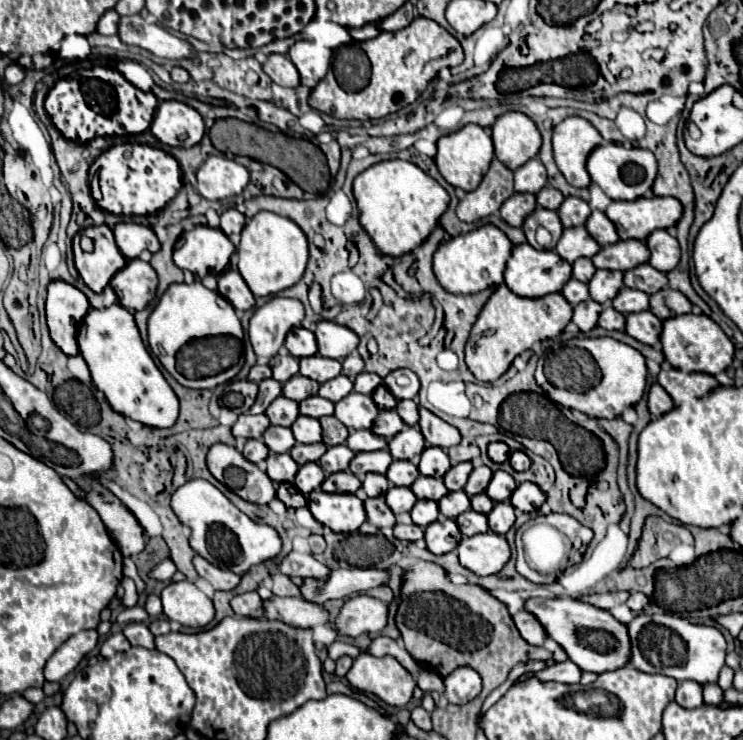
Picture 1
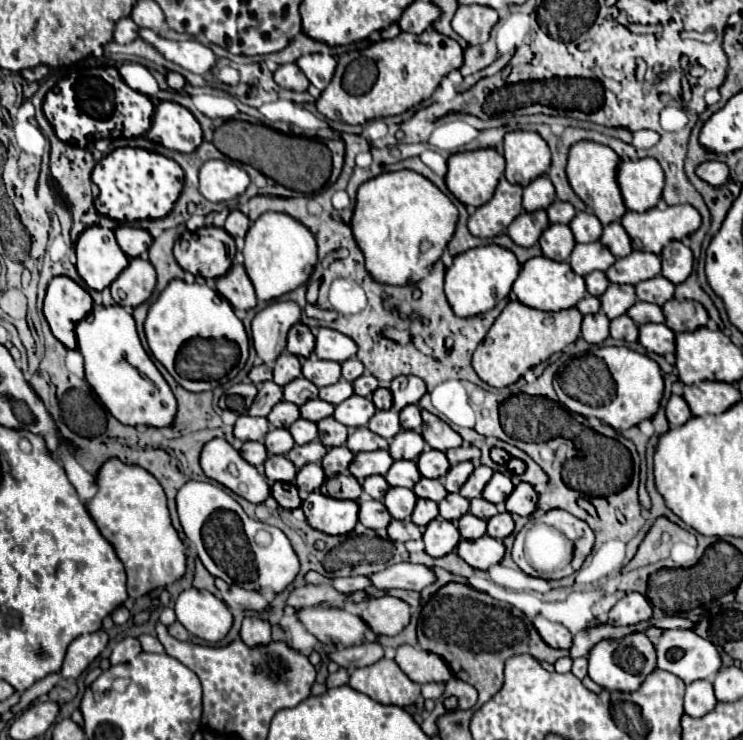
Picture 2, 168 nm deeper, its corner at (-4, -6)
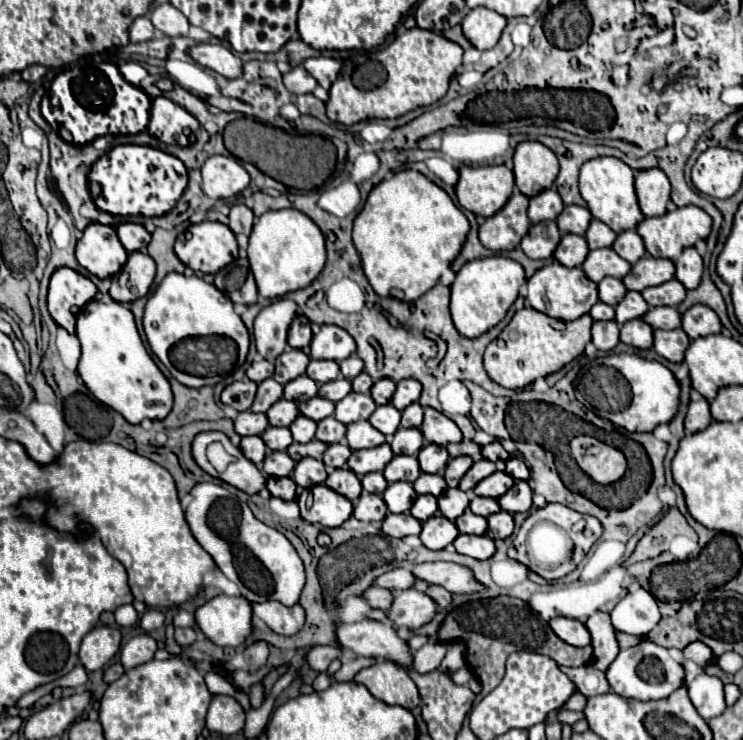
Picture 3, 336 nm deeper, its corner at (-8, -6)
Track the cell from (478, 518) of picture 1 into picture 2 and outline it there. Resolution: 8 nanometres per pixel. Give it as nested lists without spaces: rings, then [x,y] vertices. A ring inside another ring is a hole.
[[[465,513],[463,517],[457,519],[457,529],[459,529],[461,537],[473,541],[473,539],[479,539],[479,537],[485,535],[485,531],[487,531],[487,523],[485,523],[483,519],[471,515],[471,513]]]

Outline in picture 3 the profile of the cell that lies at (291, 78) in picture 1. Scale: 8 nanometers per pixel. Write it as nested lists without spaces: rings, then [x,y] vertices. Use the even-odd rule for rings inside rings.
[[[303,65],[291,67],[283,75],[283,83],[285,83],[287,91],[291,91],[295,95],[299,95],[299,93],[311,93],[317,87],[317,81],[303,69]]]

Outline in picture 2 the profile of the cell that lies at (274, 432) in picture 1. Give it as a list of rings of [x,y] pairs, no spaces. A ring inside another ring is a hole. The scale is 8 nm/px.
[[[271,429],[265,435],[265,447],[271,455],[287,455],[293,445],[295,441],[287,429]]]

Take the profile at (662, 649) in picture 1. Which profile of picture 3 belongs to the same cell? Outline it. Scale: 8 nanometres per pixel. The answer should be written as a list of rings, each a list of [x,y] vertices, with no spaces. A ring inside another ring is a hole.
[[[701,641],[689,643],[681,653],[683,653],[683,661],[681,661],[683,665],[693,661],[701,669],[705,669],[711,663],[711,659],[713,659],[713,651],[705,643],[701,643]]]

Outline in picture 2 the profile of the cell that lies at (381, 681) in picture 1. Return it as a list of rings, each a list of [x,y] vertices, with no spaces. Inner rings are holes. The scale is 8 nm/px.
[[[387,657],[369,667],[355,669],[349,677],[349,685],[381,705],[409,707],[421,695],[421,687],[411,681],[393,659]]]

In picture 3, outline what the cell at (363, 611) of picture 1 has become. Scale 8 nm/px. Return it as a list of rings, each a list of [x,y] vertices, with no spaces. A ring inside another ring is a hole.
[[[407,589],[407,591],[395,593],[393,603],[385,611],[385,615],[395,627],[409,627],[415,631],[433,619],[435,609],[437,605],[425,593]]]

